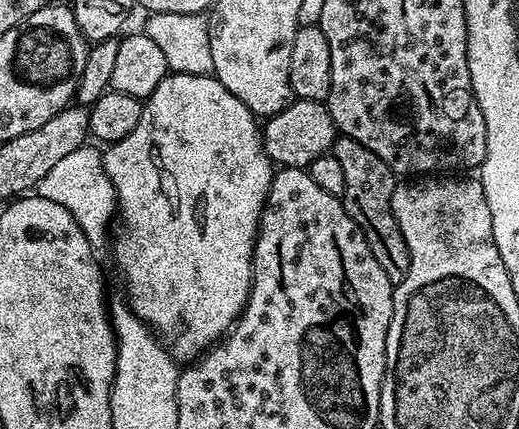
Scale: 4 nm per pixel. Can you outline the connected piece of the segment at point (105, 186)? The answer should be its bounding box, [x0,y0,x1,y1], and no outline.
[36,146,118,250]

